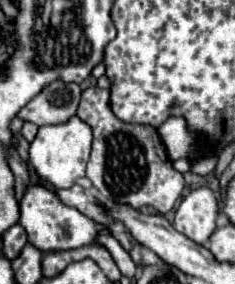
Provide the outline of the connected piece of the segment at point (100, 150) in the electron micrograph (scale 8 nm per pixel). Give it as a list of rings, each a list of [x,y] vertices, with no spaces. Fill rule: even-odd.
[[[98,86],[82,92],[78,118],[86,122],[94,134],[86,178],[100,192],[102,200],[108,204],[128,204],[136,210],[152,206],[160,214],[174,208],[184,190],[184,176],[174,170],[156,128],[148,124],[128,124],[116,118],[110,108],[110,90],[102,90]]]

